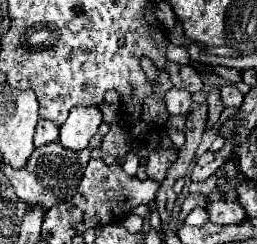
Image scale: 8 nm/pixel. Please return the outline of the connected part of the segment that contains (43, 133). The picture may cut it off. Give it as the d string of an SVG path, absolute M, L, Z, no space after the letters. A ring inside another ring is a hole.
M39 121L35 131L35 149L43 147L47 143L55 143L59 139L59 127L53 121Z

